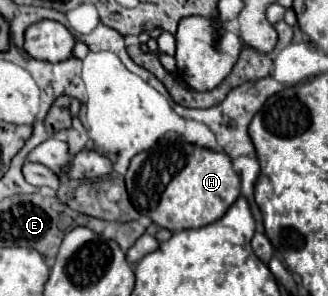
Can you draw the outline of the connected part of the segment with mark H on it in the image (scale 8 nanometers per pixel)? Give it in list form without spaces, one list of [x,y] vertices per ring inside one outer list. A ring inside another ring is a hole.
[[[163,141],[155,149],[143,151],[131,159],[129,171],[125,173],[127,191],[131,197],[133,207],[149,217],[155,225],[169,229],[169,231],[183,231],[183,229],[197,229],[217,221],[225,211],[239,199],[241,195],[241,181],[239,175],[231,167],[229,155],[223,151],[211,151],[203,147],[195,147],[181,141]]]

